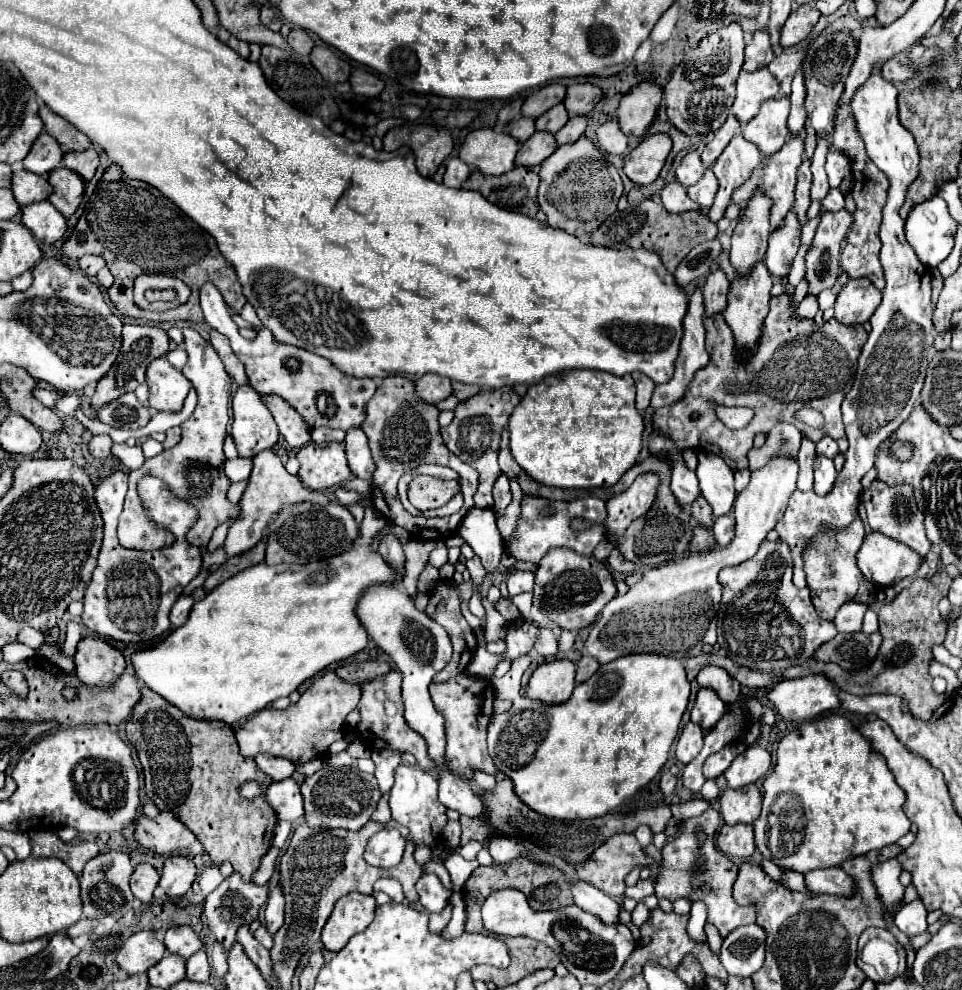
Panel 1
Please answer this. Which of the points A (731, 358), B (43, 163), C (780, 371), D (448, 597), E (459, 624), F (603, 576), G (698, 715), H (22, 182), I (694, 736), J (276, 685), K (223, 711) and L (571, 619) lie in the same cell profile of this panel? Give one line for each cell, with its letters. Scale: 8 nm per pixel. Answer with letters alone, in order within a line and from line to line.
A C
B
D E
F L
G
H
I
J K

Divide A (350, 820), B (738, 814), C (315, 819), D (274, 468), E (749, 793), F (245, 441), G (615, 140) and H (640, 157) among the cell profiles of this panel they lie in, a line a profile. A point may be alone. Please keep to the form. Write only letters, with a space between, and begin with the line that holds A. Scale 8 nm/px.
A C
B E
D
F
G
H

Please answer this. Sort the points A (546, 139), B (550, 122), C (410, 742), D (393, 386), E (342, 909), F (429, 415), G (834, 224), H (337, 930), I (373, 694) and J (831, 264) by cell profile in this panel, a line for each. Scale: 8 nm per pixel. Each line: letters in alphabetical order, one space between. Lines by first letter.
A
B
C I
D F
E H
G J

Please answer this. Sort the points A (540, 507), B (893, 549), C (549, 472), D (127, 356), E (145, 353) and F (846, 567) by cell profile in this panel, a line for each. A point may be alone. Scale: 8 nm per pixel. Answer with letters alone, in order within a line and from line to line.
A
B
C
D E
F

